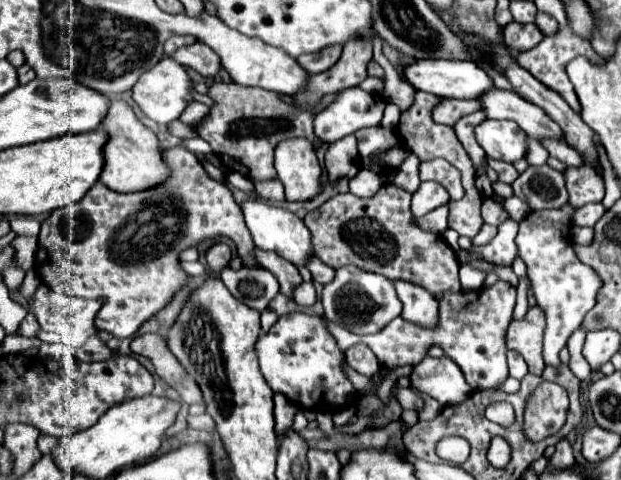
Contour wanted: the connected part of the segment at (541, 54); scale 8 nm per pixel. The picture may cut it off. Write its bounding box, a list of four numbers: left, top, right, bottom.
[517,27,603,113]

